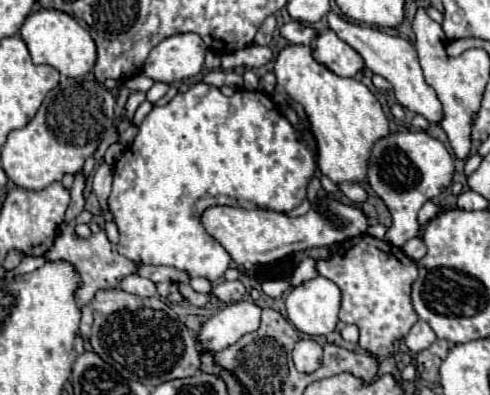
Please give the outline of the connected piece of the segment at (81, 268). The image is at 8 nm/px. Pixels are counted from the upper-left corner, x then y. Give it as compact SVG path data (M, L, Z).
M71 225L65 229L63 235L57 235L55 245L45 253L45 259L47 261L67 259L81 273L83 287L77 289L79 307L85 307L93 299L95 291L99 291L99 289L117 289L119 283L121 283L121 279L127 277L127 275L133 275L135 273L135 267L139 267L131 259L127 259L127 257L123 257L123 255L117 253L117 247L113 243L109 243L109 239L107 239L107 235L105 235L103 229L99 233L95 233L95 235L91 235L89 239L77 239L73 235L73 227Z

